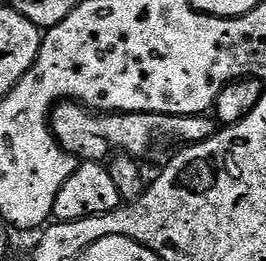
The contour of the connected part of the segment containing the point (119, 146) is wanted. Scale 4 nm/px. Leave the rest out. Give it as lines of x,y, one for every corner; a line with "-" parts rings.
79,101
56,103
51,109
50,121
51,132
57,142
68,153
83,161
103,161
112,153
122,153
132,159
142,160
143,155
149,154
151,147
157,146
158,143
204,143
206,139
215,136
217,130
216,120
210,114
158,115
128,111
100,113

